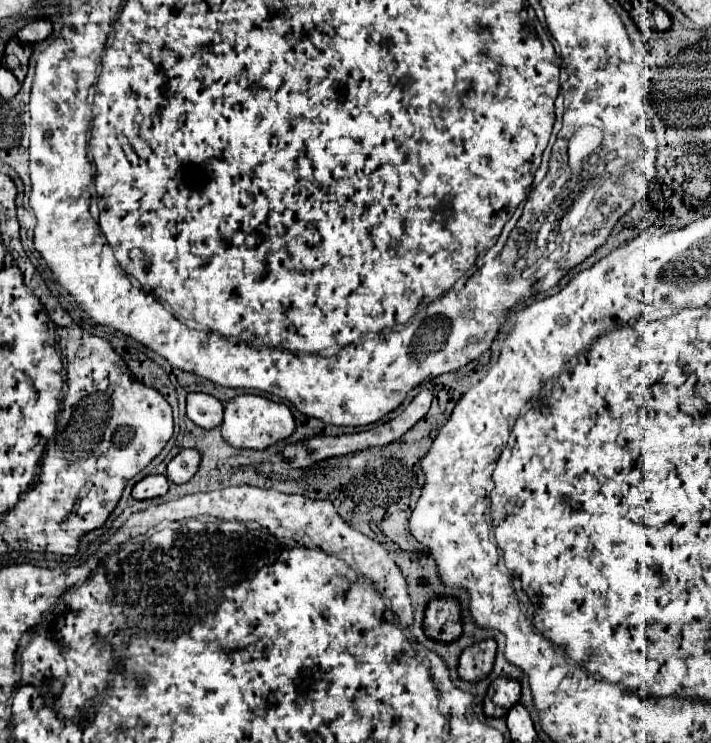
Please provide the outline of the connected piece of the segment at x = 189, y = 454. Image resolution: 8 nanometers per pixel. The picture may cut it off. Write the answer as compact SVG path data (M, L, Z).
M182 450L178 456L174 456L168 464L168 480L174 484L184 484L188 482L200 464L200 456L194 450Z

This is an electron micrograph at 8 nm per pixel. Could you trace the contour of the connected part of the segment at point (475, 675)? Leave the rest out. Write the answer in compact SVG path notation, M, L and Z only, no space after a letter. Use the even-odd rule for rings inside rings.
M484 640L476 646L466 648L460 656L458 676L466 682L484 680L492 672L494 656L496 656L496 642L494 640Z

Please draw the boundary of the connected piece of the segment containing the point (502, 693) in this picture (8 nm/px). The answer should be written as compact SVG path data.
M498 678L490 684L484 698L484 714L490 718L502 718L520 700L520 684L516 680Z

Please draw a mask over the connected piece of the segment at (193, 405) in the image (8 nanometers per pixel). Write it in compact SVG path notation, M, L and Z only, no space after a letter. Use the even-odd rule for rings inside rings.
M190 392L186 404L188 404L188 418L194 424L206 430L222 424L222 402L216 400L214 396L204 392Z

